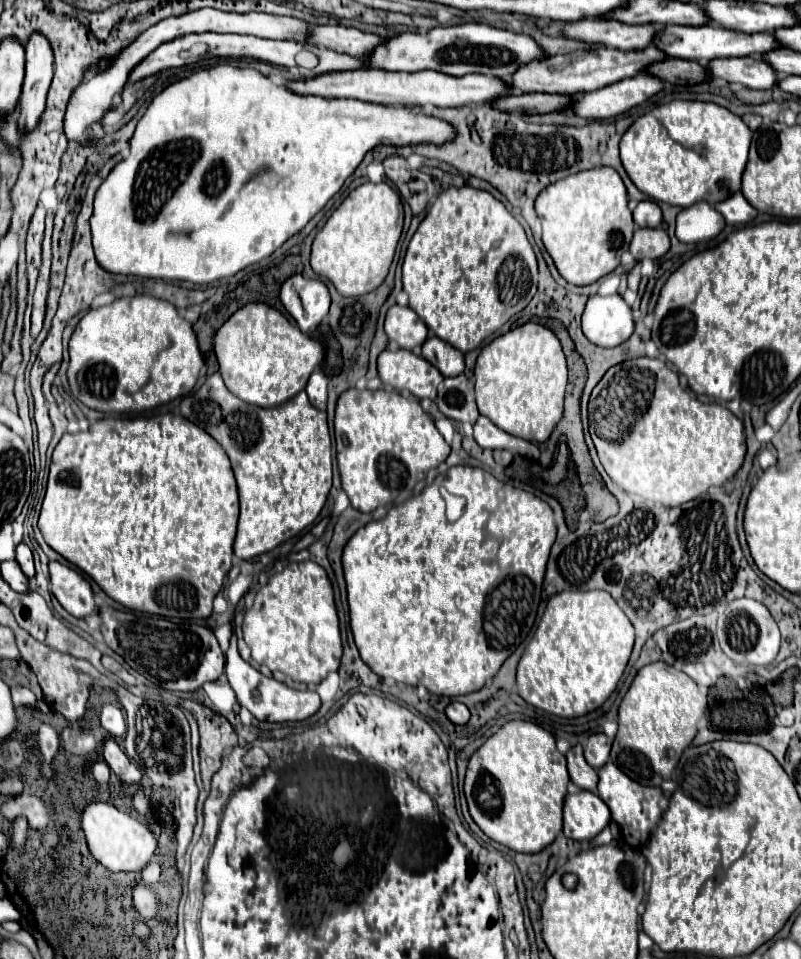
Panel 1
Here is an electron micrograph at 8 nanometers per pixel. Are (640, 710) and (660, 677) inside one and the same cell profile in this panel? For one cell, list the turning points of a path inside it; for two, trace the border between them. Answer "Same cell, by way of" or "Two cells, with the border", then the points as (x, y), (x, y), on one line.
Same cell, by way of (646, 705)

